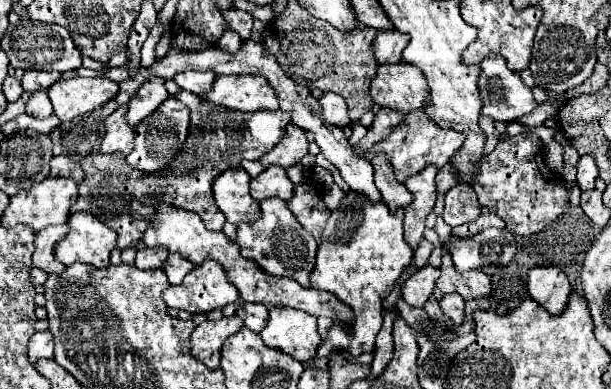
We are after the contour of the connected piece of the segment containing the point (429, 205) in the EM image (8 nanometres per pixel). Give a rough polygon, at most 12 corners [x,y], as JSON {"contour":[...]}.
{"contour":[[437,168],[405,180],[415,200],[405,208],[405,240],[419,248],[435,208]]}

